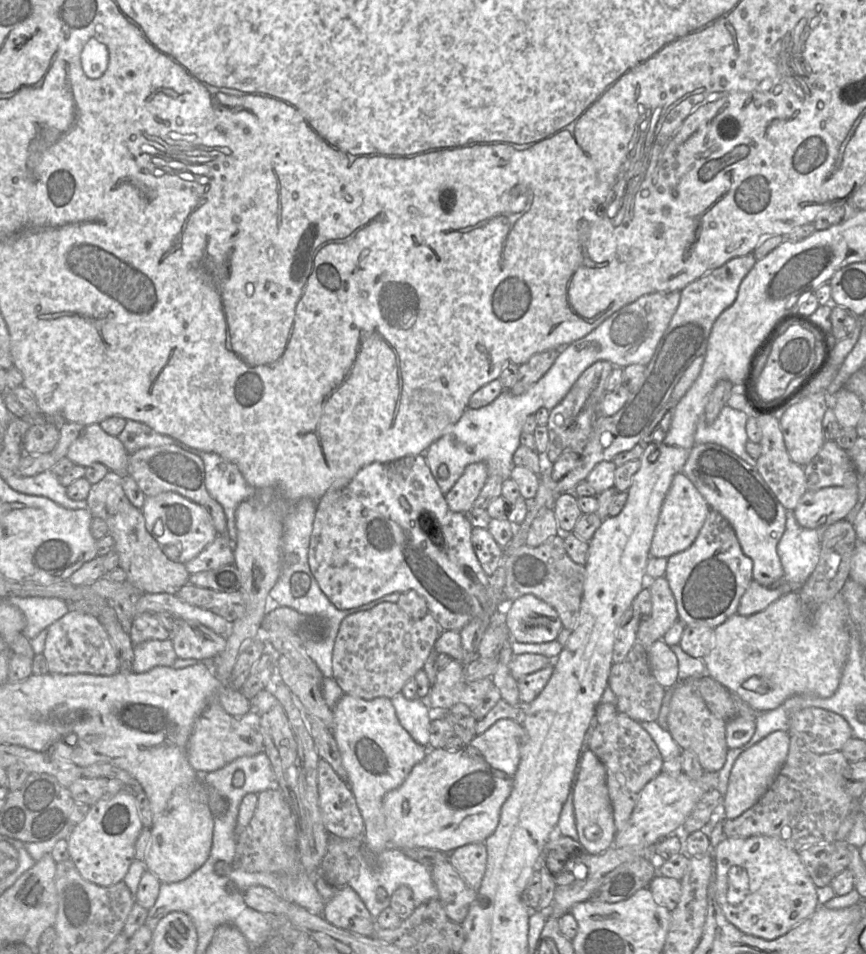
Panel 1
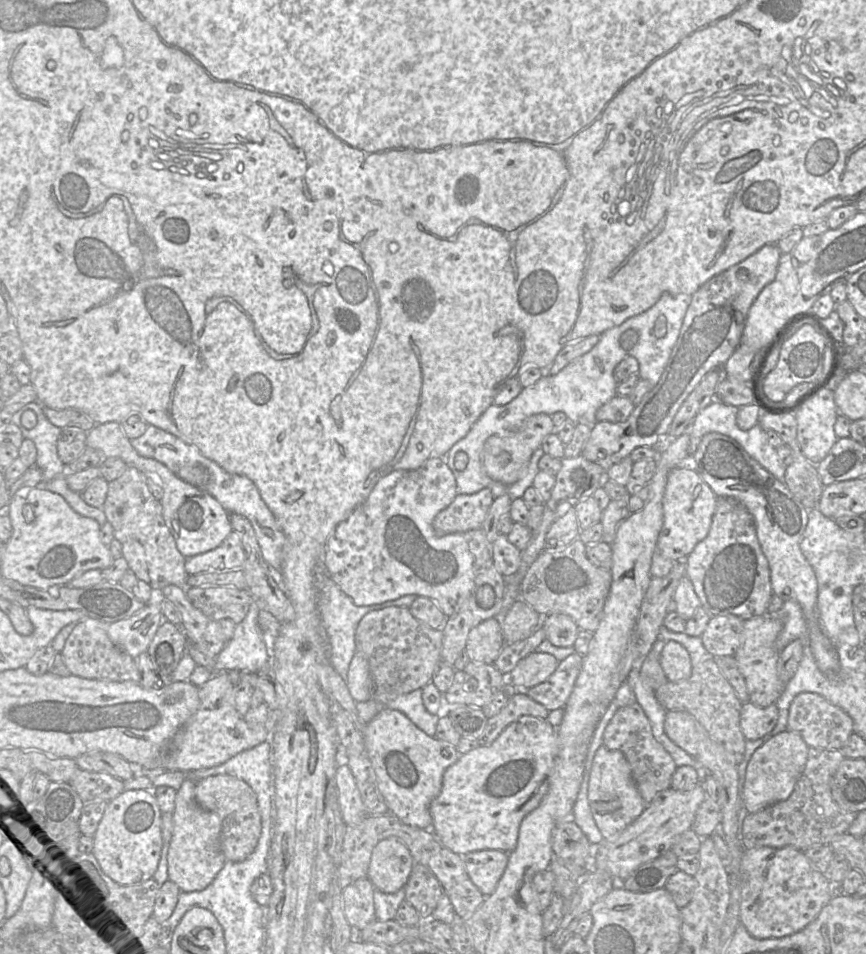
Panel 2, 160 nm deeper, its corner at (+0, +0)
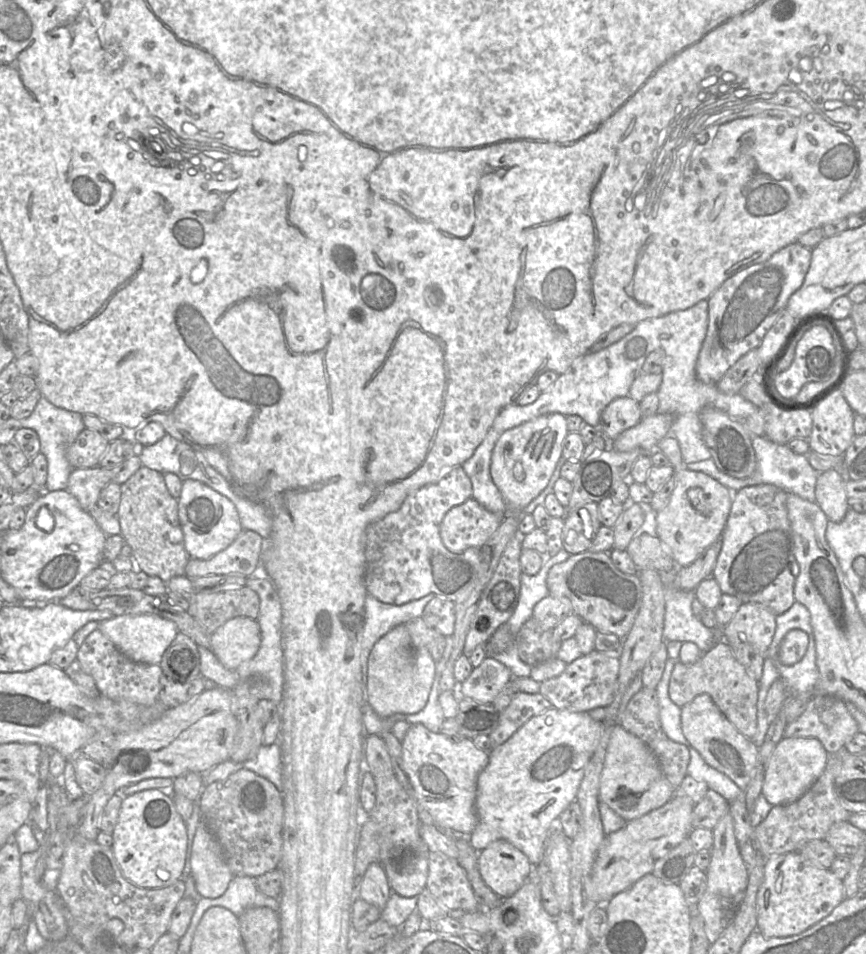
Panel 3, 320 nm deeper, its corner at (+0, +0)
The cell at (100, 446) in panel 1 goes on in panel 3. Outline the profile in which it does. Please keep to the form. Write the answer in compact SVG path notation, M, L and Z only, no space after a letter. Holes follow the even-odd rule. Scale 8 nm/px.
M183 480L178 515L185 549L191 558L209 559L226 549L243 530L233 502L197 480Z

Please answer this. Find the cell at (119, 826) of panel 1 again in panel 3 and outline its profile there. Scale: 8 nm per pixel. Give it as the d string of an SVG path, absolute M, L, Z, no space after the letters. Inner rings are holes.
M149 789L122 798L117 824L111 833L113 855L123 876L146 889L170 886L189 875L188 835L173 798Z

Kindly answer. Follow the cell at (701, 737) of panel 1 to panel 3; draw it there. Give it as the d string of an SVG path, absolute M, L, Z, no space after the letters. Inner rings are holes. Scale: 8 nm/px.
M724 640L716 641L714 646L692 665L678 662L673 667L668 689L670 699L680 708L698 695L708 694L723 715L750 740L757 731L758 693L759 682L747 674L743 665L735 658L732 647Z

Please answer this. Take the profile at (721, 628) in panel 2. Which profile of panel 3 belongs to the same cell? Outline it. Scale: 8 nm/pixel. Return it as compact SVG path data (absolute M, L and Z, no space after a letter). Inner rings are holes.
M744 603L721 629L722 639L731 647L750 644L766 653L776 630L776 615L759 603Z

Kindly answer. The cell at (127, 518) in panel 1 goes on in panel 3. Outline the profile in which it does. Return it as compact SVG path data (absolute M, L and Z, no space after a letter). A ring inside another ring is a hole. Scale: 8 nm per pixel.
M142 466L121 484L121 500L117 519L121 536L131 548L131 559L137 569L164 582L184 575L189 559L178 515L178 499L169 493L162 473Z

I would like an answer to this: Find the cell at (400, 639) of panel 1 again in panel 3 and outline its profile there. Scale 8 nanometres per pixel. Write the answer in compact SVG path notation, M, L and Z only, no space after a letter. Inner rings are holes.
M421 617L411 619L405 627L410 634L413 650L426 649L436 663L443 658L447 646L445 636L427 626Z

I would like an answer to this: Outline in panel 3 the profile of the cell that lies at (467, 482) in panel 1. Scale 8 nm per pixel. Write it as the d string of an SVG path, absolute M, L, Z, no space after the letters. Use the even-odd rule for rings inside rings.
M471 497L445 514L440 524L441 540L454 553L481 547L498 529L501 519Z

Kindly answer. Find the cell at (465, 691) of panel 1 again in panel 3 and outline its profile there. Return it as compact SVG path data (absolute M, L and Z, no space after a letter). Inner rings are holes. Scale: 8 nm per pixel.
M486 657L479 666L473 668L469 677L454 691L460 698L470 698L483 704L492 704L504 687L511 681L511 671L493 657Z

